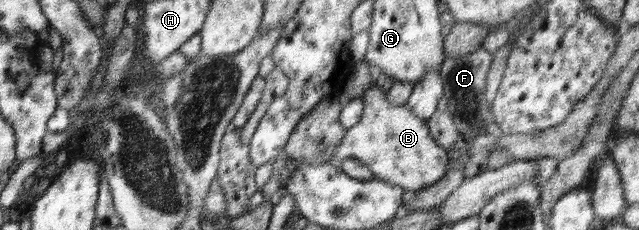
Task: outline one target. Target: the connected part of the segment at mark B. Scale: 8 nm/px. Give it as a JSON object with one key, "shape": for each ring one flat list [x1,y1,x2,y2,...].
{"shape":[[368,87,362,95,364,111,358,123,346,130,338,149,328,158,328,164,340,166,342,159,360,159,374,177,398,185,404,190,418,191,440,181,446,174,448,151,430,137,427,120,416,116,407,105,392,105,380,87]]}

